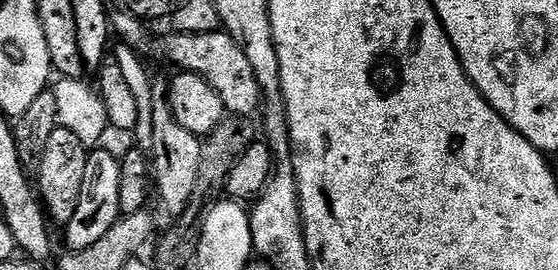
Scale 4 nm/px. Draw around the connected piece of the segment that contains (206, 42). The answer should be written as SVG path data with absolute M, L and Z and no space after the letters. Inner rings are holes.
M219 29L212 33L202 34L170 34L162 45L163 55L179 70L196 72L205 77L217 93L229 114L238 117L253 116L253 112L261 106L261 91L252 65L248 57L240 49L235 39L225 30Z

